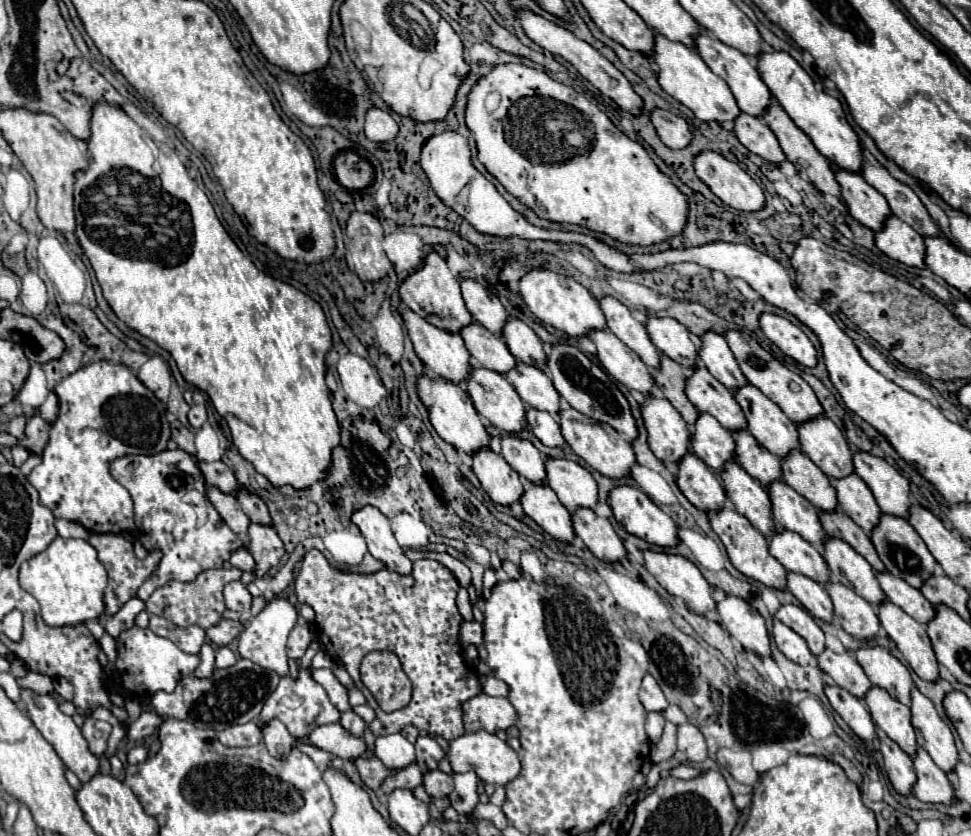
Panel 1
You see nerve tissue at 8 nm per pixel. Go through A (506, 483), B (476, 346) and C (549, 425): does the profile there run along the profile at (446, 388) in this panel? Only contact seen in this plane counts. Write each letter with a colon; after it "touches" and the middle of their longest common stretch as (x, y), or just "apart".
A: touches (478, 448)
B: apart
C: apart

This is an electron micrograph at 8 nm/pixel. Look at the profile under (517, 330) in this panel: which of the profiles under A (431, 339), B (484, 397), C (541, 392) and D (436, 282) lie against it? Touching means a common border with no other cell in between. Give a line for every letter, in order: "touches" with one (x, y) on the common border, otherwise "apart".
A: apart
B: apart
C: touches (530, 364)
D: apart

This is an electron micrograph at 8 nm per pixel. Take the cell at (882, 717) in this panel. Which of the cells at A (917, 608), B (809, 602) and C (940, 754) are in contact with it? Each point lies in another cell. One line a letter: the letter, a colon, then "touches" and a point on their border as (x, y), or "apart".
A: apart
B: apart
C: touches (913, 726)

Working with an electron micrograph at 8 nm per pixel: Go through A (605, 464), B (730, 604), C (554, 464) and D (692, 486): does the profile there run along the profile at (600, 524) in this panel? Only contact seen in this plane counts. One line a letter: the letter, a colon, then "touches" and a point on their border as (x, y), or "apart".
A: apart
B: apart
C: touches (582, 507)
D: apart

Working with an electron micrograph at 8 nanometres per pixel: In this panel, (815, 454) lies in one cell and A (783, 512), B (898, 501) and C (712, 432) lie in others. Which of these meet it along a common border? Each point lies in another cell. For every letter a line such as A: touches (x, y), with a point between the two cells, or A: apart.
A: apart
B: touches (852, 461)
C: apart

